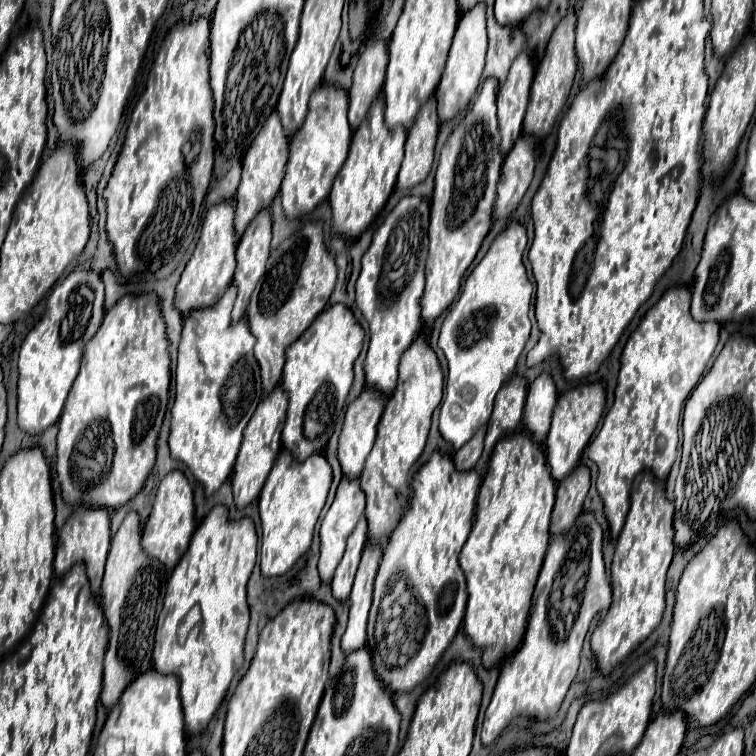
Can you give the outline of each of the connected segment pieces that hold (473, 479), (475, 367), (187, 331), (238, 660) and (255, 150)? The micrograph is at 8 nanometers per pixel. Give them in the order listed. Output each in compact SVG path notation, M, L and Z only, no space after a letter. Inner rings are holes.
M433 452L429 462L425 462L421 470L413 476L413 498L409 510L403 514L403 520L399 522L399 526L391 534L387 548L383 550L379 574L375 578L373 608L367 626L367 646L373 656L375 672L391 692L411 692L417 684L421 684L431 674L463 622L467 586L465 574L459 566L459 552L473 528L479 482L481 478L475 470L459 472L453 460L439 452Z
M511 222L491 244L485 258L465 280L459 298L453 302L439 336L439 348L449 362L445 402L441 402L441 436L459 450L481 426L487 426L493 402L517 366L531 332L529 306L533 284L523 266L527 246L525 226Z
M231 284L223 298L205 310L193 310L183 322L183 336L179 344L179 360L177 360L177 396L175 406L171 410L171 436L169 448L175 460L185 462L193 476L203 484L205 496L211 496L231 474L243 430L251 420L257 404L263 398L259 364L253 356L255 336L249 332L249 324L243 318L241 324L231 324L231 310L235 302L235 286Z
M215 506L197 526L189 550L168 580L163 609L157 620L153 668L159 674L175 674L179 678L185 728L189 734L205 732L235 672L243 666L243 646L249 628L247 580L255 566L255 558L257 532L253 520L243 518L231 522L227 518L227 508ZM196 604L199 604L203 620L191 630L187 642L181 642L179 626Z
M273 112L267 118L267 122L263 124L261 132L257 134L257 138L253 140L253 144L249 146L249 150L243 158L243 176L241 176L237 194L235 194L235 210L237 210L235 212L235 232L237 232L237 236L243 236L249 222L261 210L269 208L273 198L277 196L277 192L281 188L281 180L285 176L285 164L287 164L287 154L289 154L287 146L289 146L289 138L281 126L277 112Z

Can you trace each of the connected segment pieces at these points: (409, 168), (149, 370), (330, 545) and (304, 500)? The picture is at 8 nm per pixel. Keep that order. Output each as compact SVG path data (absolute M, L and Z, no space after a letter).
M431 96L427 104L419 110L419 116L409 130L407 146L405 146L405 160L399 170L397 178L397 190L407 190L423 182L431 168L435 158L435 142L439 134L439 120L437 120L437 100Z
M155 294L123 296L111 310L107 310L99 332L87 342L79 376L59 418L57 474L67 504L117 510L141 492L155 464L155 442L167 410L171 382L169 362L169 340L165 336L165 322Z
M343 478L341 484L339 484L339 488L337 488L337 496L335 496L329 512L325 514L325 518L321 522L321 530L319 530L319 536L321 536L319 574L321 574L323 584L329 584L333 580L335 568L337 568L337 564L339 564L343 552L345 552L345 546L347 546L347 538L355 530L355 524L363 516L363 510L365 510L365 494L363 494L363 490L359 486L359 480L347 480L347 478Z
M281 450L271 474L259 496L259 514L263 528L261 544L261 574L283 576L311 546L317 518L325 506L331 484L331 466L325 456L313 454L305 462L293 460L287 450Z

